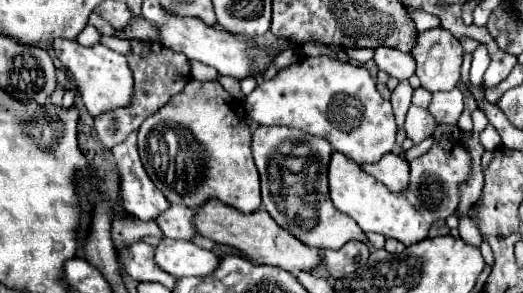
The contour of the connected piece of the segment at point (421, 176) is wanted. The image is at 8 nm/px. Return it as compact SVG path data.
M438 141L428 153L416 157L410 165L410 187L402 193L390 193L372 175L366 175L360 165L340 153L332 153L328 165L328 191L334 207L352 217L358 227L368 233L382 233L384 237L396 237L406 247L428 237L428 229L436 219L446 219L458 205L458 183L462 183L470 171L470 155L458 141Z

